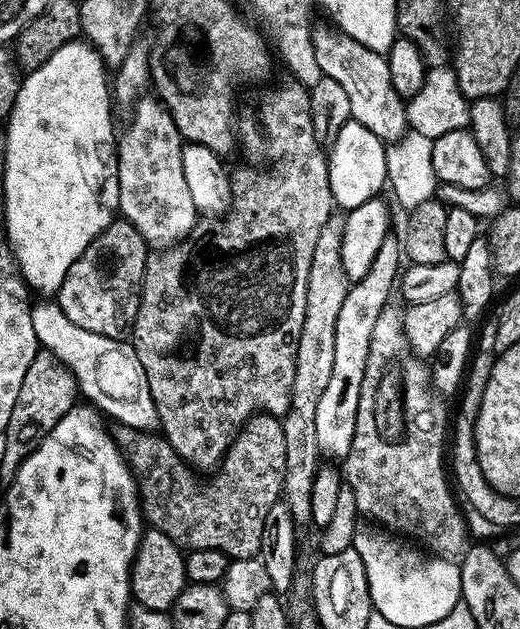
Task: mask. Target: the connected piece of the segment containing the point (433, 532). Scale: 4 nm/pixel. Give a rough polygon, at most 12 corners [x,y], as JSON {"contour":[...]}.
{"contour":[[402,307],[371,331],[343,482],[434,556],[467,546],[447,418]]}

